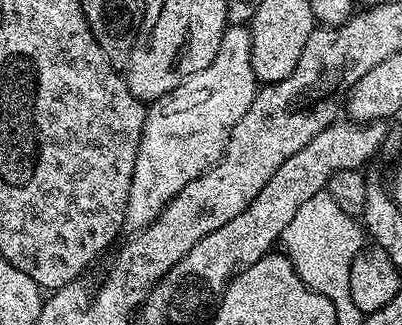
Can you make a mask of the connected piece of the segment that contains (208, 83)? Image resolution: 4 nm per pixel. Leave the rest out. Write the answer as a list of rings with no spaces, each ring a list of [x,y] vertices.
[[[229,24],[222,35],[218,55],[206,71],[190,75],[174,91],[147,106],[142,139],[130,181],[130,199],[124,216],[124,229],[145,229],[168,204],[198,175],[217,165],[228,150],[228,140],[242,115],[250,111],[258,92],[258,82],[250,61],[252,31],[248,25]]]

